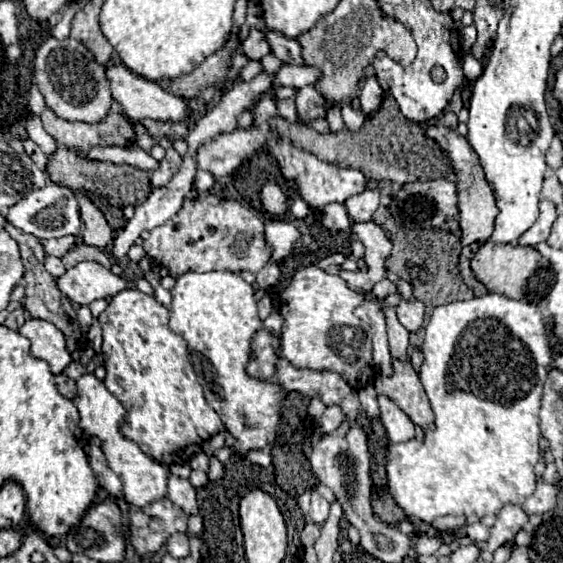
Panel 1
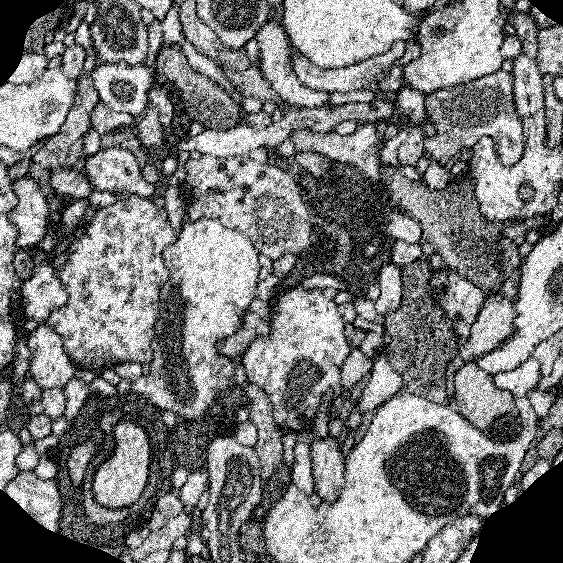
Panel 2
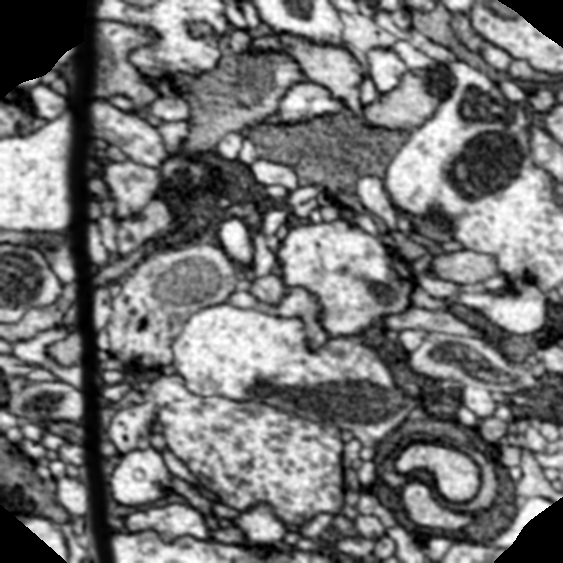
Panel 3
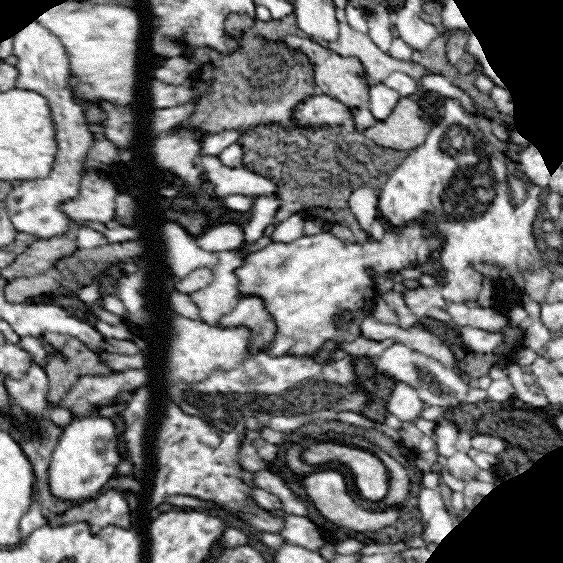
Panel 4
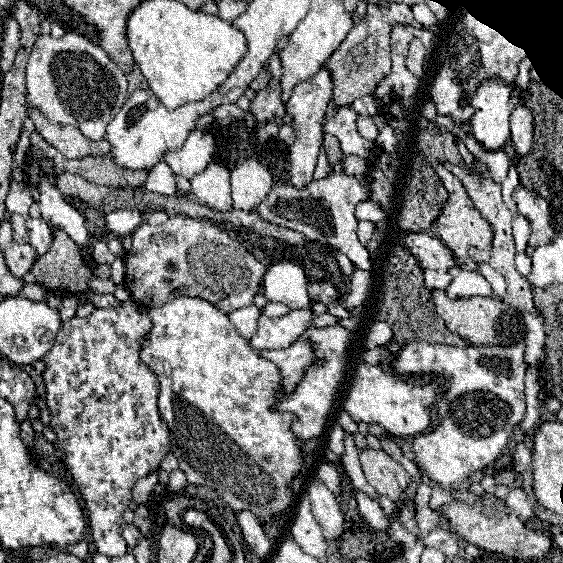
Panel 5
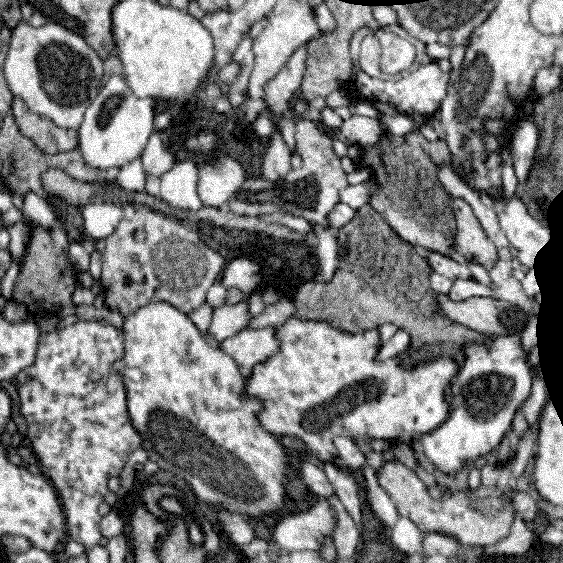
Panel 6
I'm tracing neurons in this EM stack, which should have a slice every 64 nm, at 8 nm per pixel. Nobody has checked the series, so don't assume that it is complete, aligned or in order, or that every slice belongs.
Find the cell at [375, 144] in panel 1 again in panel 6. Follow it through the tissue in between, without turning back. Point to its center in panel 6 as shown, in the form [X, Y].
[415, 204]

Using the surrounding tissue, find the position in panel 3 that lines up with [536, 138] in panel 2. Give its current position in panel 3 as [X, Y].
[140, 6]

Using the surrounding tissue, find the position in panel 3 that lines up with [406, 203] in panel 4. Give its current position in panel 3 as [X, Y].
[422, 180]

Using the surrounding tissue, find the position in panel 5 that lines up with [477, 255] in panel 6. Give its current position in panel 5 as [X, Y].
[477, 240]

